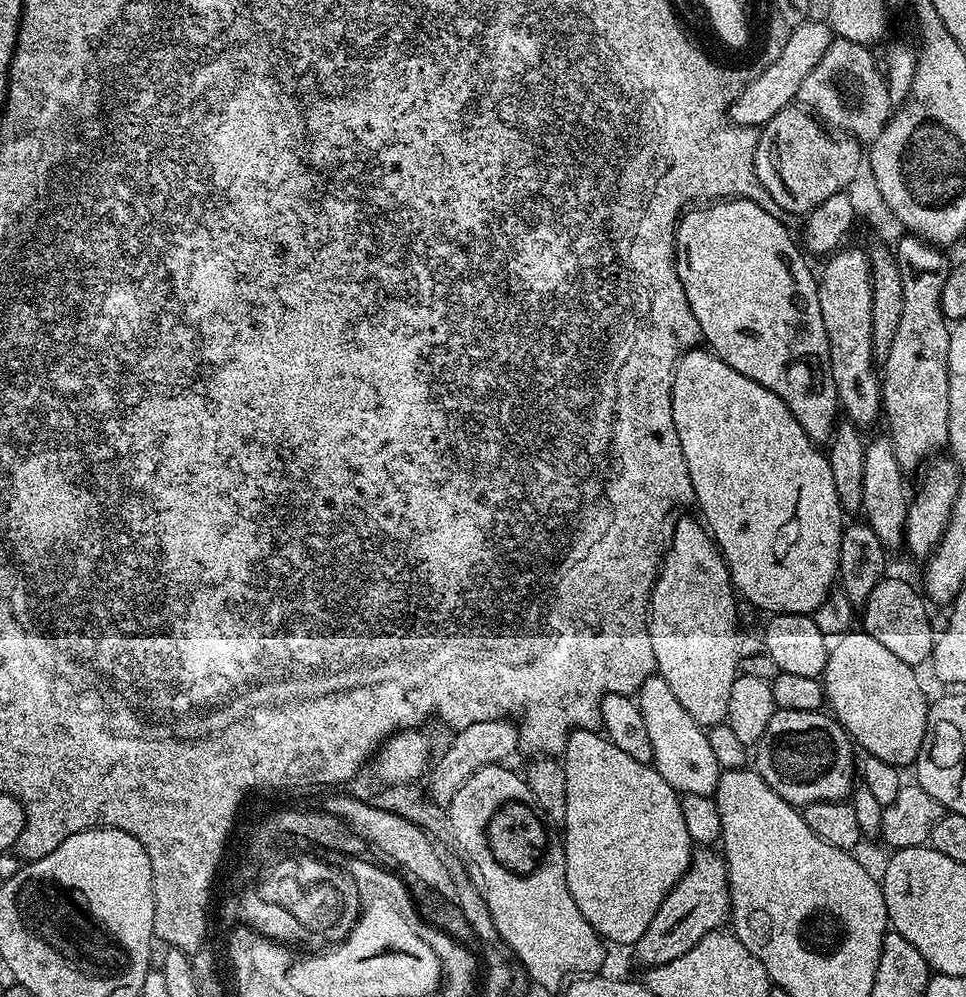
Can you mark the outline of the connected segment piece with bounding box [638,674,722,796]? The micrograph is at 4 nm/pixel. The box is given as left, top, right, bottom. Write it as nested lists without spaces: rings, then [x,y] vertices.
[[[658,674],[642,682],[638,703],[642,710],[642,722],[646,722],[646,734],[650,734],[652,764],[656,772],[662,774],[662,778],[678,794],[713,795],[722,770],[718,766],[718,758],[714,758],[705,728],[694,722],[690,714],[686,714],[682,702],[674,698],[670,686],[666,686],[666,682]]]

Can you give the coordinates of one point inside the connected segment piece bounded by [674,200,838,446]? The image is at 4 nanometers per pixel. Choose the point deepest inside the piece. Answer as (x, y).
(758, 305)

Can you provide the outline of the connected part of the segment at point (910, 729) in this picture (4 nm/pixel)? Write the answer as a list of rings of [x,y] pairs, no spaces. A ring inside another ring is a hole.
[[[853,630],[844,633],[831,645],[822,677],[827,707],[832,707],[831,715],[844,727],[849,737],[859,747],[861,744],[867,755],[882,758],[882,762],[890,762],[901,770],[907,769],[907,764],[908,767],[915,765],[928,725],[930,700],[929,697],[924,697],[924,688],[920,685],[916,672],[913,665],[902,662],[902,658],[895,654],[890,654],[890,650],[886,650],[882,642],[870,638],[868,632]]]

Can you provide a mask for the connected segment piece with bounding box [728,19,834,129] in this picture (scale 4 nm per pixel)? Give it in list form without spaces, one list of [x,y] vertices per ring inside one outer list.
[[[806,19],[801,25],[792,29],[790,38],[786,38],[786,46],[782,46],[782,54],[765,63],[763,65],[765,68],[753,80],[749,79],[736,95],[728,112],[731,123],[759,129],[768,124],[770,118],[774,118],[774,114],[789,107],[796,100],[802,82],[806,82],[806,74],[810,74],[810,70],[818,66],[818,62],[822,60],[822,54],[826,54],[833,39],[831,24],[822,20]]]

